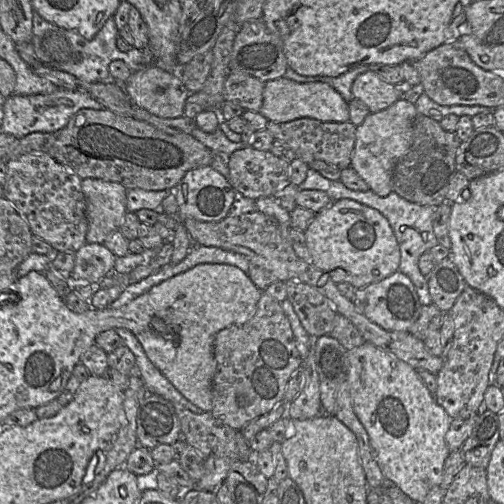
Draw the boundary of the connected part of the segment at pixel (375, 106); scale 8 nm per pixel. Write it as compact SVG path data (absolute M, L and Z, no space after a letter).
M376 72L360 74L352 84L355 99L362 101L371 113L387 109L399 100L395 85L388 83Z

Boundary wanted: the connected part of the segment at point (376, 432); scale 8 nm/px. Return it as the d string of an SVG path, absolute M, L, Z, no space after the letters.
M369 342L347 350L348 377L352 407L367 431L374 458L384 477L416 503L422 503L430 490L440 485L444 464L450 454L445 441L452 419L421 381L416 369L395 355Z

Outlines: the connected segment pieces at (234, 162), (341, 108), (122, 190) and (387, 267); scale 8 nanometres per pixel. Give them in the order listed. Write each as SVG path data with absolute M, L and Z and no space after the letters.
M244 147L228 157L229 182L235 192L257 200L272 197L290 181L290 162L271 151Z
M285 76L265 82L263 103L259 111L268 121L290 122L312 118L322 122L348 122L349 103L329 84L324 82L300 83Z
M95 178L83 179L81 187L88 220L86 242L103 244L112 232L119 230L127 212L127 189L120 183Z
M352 199L333 201L316 214L304 233L312 264L326 272L336 284L347 282L361 289L384 280L399 269L400 248L388 220L378 210Z

